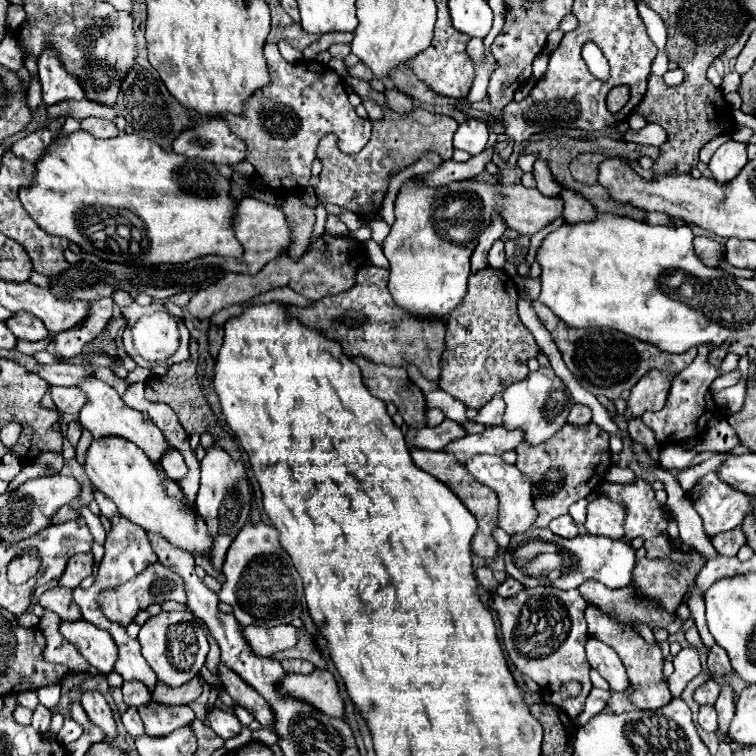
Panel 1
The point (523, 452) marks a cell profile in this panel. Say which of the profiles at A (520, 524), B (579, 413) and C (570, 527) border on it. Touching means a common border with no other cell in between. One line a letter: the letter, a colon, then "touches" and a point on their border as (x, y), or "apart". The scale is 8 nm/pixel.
A: touches (531, 491)
B: touches (578, 425)
C: touches (555, 518)

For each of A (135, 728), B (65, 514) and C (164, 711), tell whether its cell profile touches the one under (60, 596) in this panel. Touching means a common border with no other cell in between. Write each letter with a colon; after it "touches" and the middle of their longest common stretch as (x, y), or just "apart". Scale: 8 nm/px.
A: apart
B: apart
C: apart

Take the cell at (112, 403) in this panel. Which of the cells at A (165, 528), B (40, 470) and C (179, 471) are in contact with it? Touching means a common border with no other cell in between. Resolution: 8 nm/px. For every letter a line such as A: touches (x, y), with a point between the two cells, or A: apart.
A: touches (131, 442)
B: apart
C: touches (164, 454)

